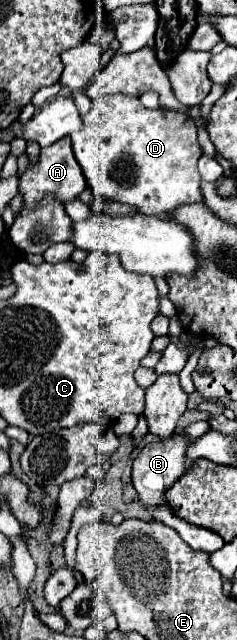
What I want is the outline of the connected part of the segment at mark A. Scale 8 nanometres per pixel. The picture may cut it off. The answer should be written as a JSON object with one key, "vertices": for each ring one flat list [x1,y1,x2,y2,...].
{"vertices":[[70,137,56,141,52,147,42,147,38,161,28,163,28,169,24,171,24,175,20,175,20,195,22,195,24,209,34,209,36,205,40,205,44,195,50,195,50,193,60,203,74,201,86,187,88,187,88,181,84,177,84,171,78,165,78,161,74,159]]}

